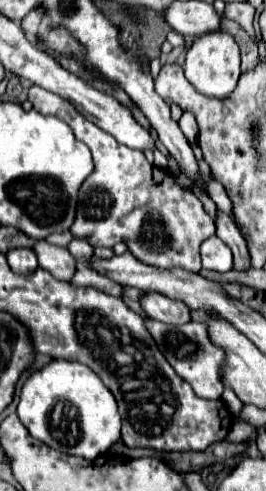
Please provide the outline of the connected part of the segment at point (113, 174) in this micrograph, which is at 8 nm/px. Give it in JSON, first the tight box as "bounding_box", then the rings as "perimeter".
{"bounding_box":[29,86,215,272],"perimeter":[[[31,86],[29,100],[37,112],[57,116],[67,122],[73,134],[85,142],[93,154],[95,168],[83,182],[83,188],[79,188],[77,214],[71,226],[73,236],[85,238],[91,246],[105,248],[125,242],[131,254],[143,264],[199,272],[199,244],[203,244],[207,236],[215,234],[215,222],[203,210],[199,198],[189,188],[179,186],[169,170],[149,164],[143,152],[119,144],[113,136],[103,136],[101,128],[95,128],[95,124],[81,116],[75,106],[61,96],[39,86]]]}

